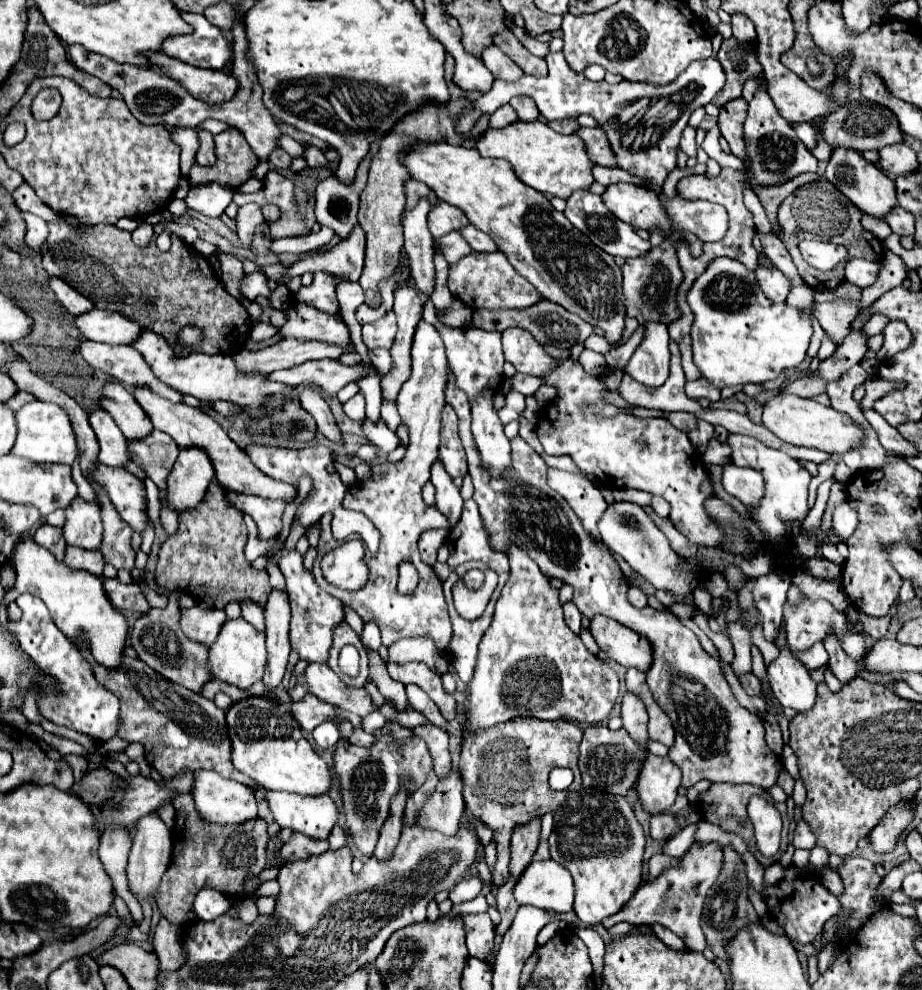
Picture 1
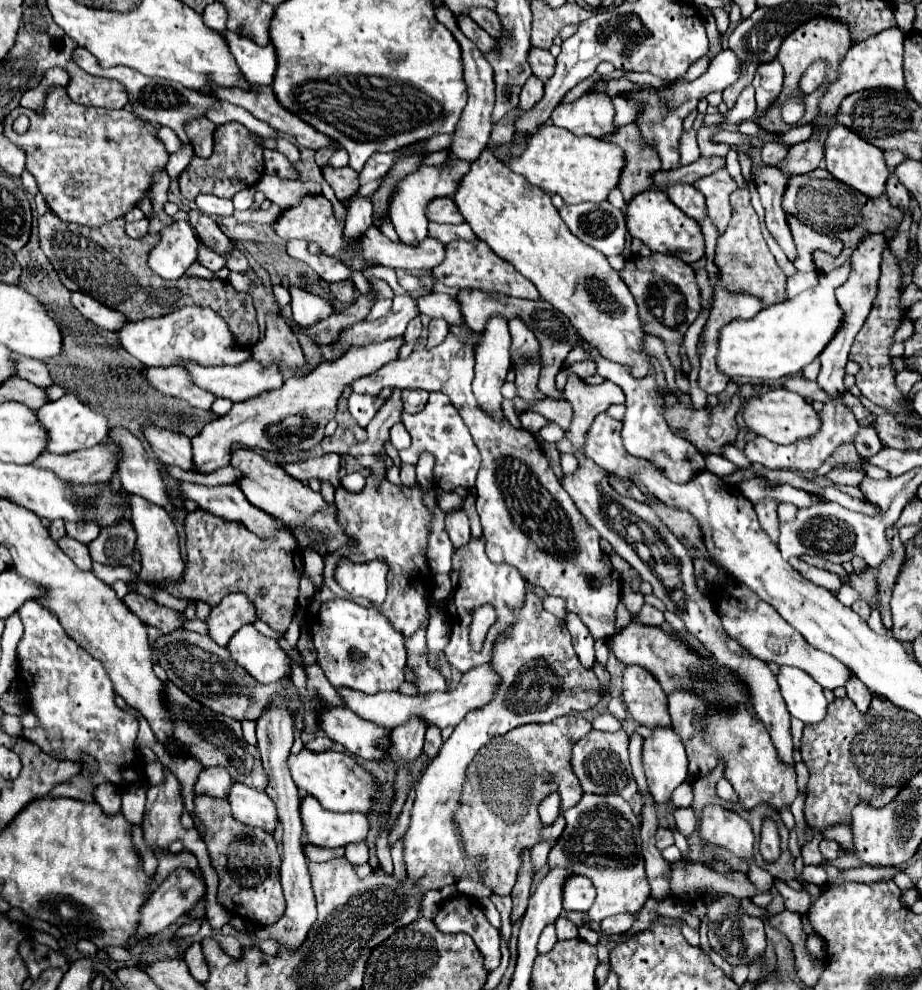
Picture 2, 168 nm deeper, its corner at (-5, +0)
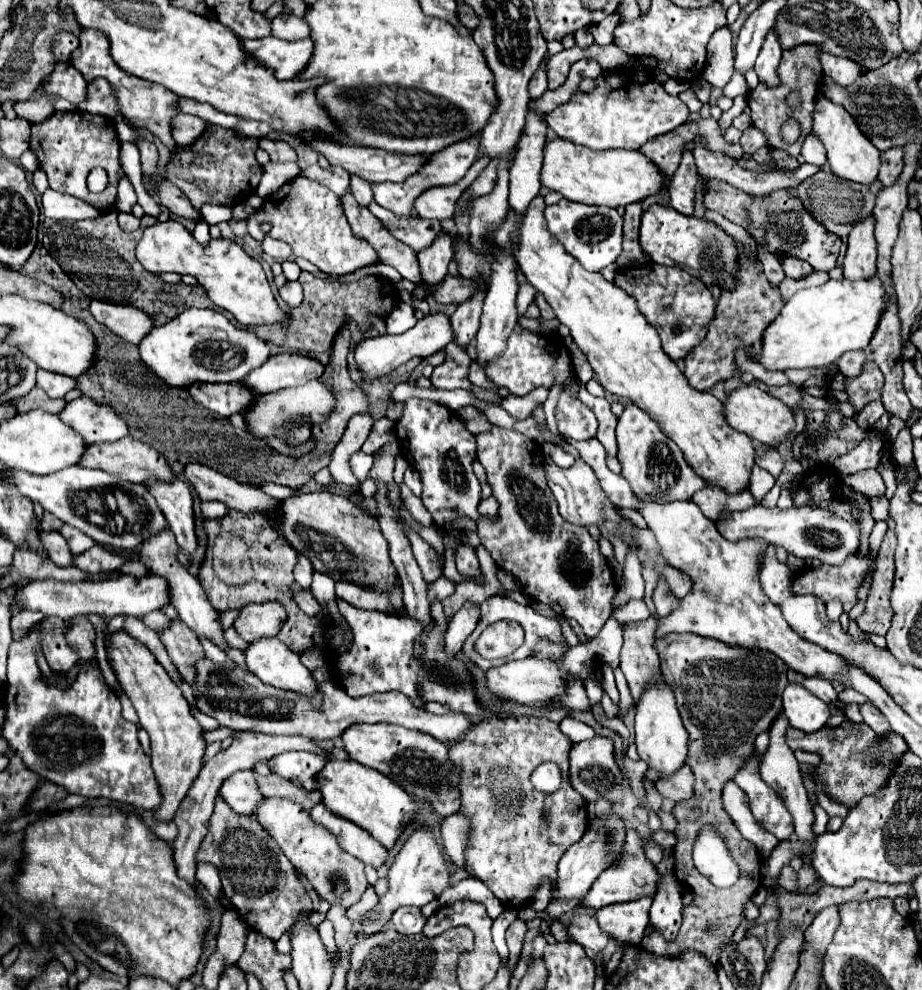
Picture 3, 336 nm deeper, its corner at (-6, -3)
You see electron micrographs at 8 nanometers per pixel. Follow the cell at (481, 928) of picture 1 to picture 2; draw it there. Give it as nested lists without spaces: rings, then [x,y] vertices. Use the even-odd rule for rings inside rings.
[[[453,896],[443,900],[441,912],[435,918],[437,928],[443,932],[465,932],[469,934],[479,952],[485,958],[485,970],[493,972],[499,968],[501,952],[499,952],[499,930],[489,924],[483,910],[465,896]]]

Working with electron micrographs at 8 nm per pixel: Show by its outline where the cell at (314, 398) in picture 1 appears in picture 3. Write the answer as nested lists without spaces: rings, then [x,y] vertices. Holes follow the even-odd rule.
[[[168,219],[146,227],[142,239],[136,245],[136,257],[150,273],[178,273],[194,275],[198,285],[206,291],[208,299],[234,315],[242,325],[266,325],[266,323],[286,323],[284,311],[278,307],[266,273],[258,259],[250,257],[238,243],[230,239],[210,239],[208,245],[198,243],[192,233],[178,221]]]

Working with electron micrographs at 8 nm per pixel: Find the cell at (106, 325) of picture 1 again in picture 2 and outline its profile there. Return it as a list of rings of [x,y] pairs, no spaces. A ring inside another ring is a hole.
[[[187,306],[179,308],[161,318],[145,318],[139,322],[127,322],[117,330],[121,346],[147,366],[175,366],[183,362],[197,362],[205,366],[221,364],[241,364],[251,358],[247,348],[237,348],[235,338],[227,328],[227,322],[221,320],[211,308]]]

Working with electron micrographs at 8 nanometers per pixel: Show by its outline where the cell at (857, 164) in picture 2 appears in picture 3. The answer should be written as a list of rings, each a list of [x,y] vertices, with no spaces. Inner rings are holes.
[[[818,95],[814,101],[812,117],[814,117],[812,133],[822,141],[824,149],[826,149],[832,173],[842,179],[856,181],[856,183],[876,181],[878,169],[880,169],[880,151],[866,139],[866,135],[862,135],[862,131],[854,123],[854,119],[850,119],[850,113],[842,105],[832,103],[824,95]]]

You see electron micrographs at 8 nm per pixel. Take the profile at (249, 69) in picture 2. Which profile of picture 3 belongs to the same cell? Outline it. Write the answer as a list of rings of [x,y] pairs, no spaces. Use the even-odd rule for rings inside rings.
[[[270,35],[264,39],[244,39],[242,43],[260,65],[274,69],[278,79],[296,79],[302,75],[314,51],[314,41],[310,37],[300,41],[284,41]]]

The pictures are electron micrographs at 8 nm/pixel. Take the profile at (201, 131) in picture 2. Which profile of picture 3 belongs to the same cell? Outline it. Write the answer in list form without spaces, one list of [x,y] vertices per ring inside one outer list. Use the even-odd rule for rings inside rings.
[[[178,113],[172,119],[172,135],[174,135],[176,145],[180,147],[188,147],[190,143],[194,143],[202,135],[204,129],[206,129],[206,121],[196,115]]]

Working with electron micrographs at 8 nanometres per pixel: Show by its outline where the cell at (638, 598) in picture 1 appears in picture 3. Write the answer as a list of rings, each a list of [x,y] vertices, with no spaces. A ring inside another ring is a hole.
[[[632,599],[632,601],[628,601],[626,605],[622,605],[622,607],[618,607],[614,611],[614,619],[618,619],[618,623],[646,621],[648,617],[650,617],[650,613],[648,613],[648,607],[646,607],[646,603],[642,599],[640,601]]]

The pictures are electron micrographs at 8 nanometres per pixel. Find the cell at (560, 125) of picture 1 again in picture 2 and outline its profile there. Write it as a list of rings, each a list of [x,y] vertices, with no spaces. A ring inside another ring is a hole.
[[[583,94],[571,104],[557,106],[551,114],[551,122],[573,132],[575,136],[601,138],[615,130],[613,114],[615,110],[609,96]]]

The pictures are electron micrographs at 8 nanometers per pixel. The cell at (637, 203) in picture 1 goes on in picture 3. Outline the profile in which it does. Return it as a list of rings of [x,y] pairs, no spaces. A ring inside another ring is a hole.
[[[650,205],[642,215],[640,245],[658,265],[682,267],[690,275],[702,279],[708,287],[716,285],[720,289],[734,289],[734,277],[730,275],[738,271],[738,251],[734,251],[734,239],[712,221],[680,215],[672,207]]]

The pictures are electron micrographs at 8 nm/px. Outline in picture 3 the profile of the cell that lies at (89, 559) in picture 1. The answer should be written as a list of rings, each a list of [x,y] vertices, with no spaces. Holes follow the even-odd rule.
[[[40,531],[38,537],[40,537],[40,541],[44,545],[44,551],[48,553],[48,557],[50,557],[52,563],[56,563],[60,567],[72,565],[74,555],[70,553],[66,539],[58,531]]]

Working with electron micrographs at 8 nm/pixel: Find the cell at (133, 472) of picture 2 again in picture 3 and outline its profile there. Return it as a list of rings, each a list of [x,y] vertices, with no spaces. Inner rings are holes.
[[[150,481],[148,491],[156,497],[160,511],[168,519],[176,543],[186,553],[194,553],[198,547],[196,529],[194,529],[194,509],[192,509],[192,491],[186,481],[162,483]]]

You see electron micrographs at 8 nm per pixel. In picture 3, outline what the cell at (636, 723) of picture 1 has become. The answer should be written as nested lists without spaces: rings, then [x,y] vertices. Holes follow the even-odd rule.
[[[660,875],[660,885],[650,909],[650,921],[660,935],[674,941],[682,923],[682,895],[678,893],[678,881],[674,875]]]

